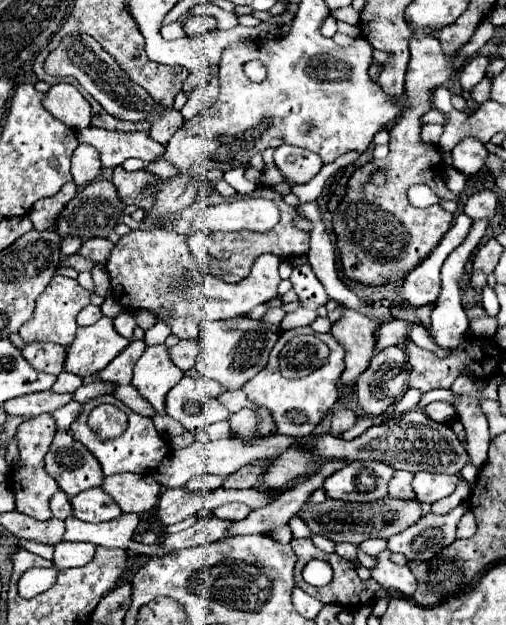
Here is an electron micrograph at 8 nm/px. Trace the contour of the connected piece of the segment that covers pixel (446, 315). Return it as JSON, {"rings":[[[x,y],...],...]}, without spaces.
{"rings":[[[486,220],[474,222],[474,226],[472,226],[470,234],[466,236],[466,240],[464,240],[456,250],[452,250],[452,252],[448,254],[448,258],[446,258],[446,262],[444,262],[444,266],[442,266],[442,290],[440,290],[440,296],[438,296],[438,300],[434,302],[432,312],[430,312],[430,334],[432,334],[434,342],[436,342],[436,346],[440,346],[440,348],[454,350],[454,348],[458,348],[458,344],[460,344],[462,340],[466,340],[468,316],[466,316],[466,312],[464,312],[464,308],[462,308],[462,304],[460,304],[460,278],[462,278],[462,274],[464,274],[464,266],[466,266],[466,262],[468,262],[472,250],[478,246],[478,242],[480,242],[480,238],[484,236],[487,227],[488,221]]]}

